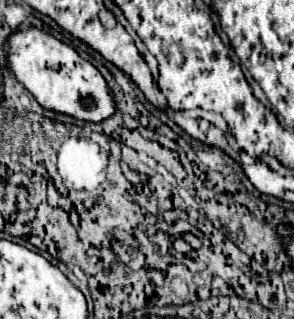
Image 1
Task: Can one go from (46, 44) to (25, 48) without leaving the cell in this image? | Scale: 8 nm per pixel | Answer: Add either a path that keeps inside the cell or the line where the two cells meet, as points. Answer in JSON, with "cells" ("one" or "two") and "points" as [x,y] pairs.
{"cells":"one","points":[[23,50]]}

